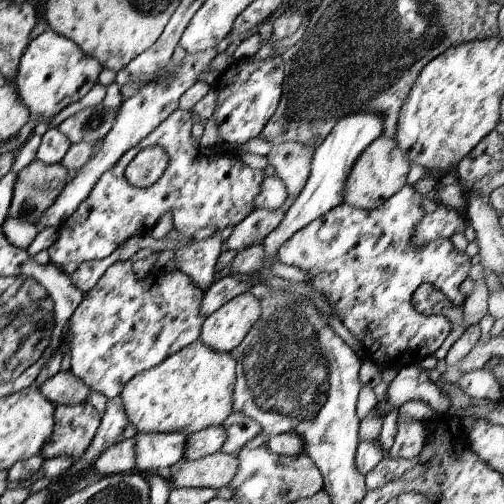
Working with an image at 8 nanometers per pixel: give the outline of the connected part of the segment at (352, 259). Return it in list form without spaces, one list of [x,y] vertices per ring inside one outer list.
[[[406,184],[374,210],[354,208],[343,201],[340,206],[292,235],[277,254],[280,262],[308,272],[312,280],[305,282],[307,287],[304,291],[310,294],[316,290],[327,298],[330,306],[336,310],[335,316],[340,318],[342,324],[361,343],[362,353],[381,370],[394,368],[399,371],[404,367],[419,365],[424,358],[432,356],[452,332],[450,318],[442,314],[426,316],[414,309],[412,294],[420,284],[428,282],[430,286],[441,290],[448,304],[454,308],[462,309],[467,299],[460,292],[460,284],[466,280],[471,266],[468,255],[460,254],[451,239],[446,238],[432,240],[420,248],[412,246],[412,234],[416,232],[416,226],[425,215],[422,209],[423,199],[424,196],[416,192],[413,185]]]

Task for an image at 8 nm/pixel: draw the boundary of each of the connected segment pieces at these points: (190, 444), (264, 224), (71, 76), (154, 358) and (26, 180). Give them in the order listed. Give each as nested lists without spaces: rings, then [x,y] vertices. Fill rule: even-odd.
[[[224,426],[208,427],[206,430],[186,435],[186,448],[184,448],[184,459],[194,460],[214,454],[224,447],[228,434]]]
[[[255,209],[252,214],[234,226],[226,241],[228,250],[238,252],[256,245],[257,240],[266,237],[272,230],[278,228],[284,216],[286,216],[284,210]]]
[[[47,28],[32,40],[31,46],[24,52],[14,83],[20,100],[30,110],[30,118],[42,121],[59,116],[63,107],[84,98],[98,83],[102,70],[103,65],[95,57],[84,53],[75,41]]]
[[[114,262],[96,282],[96,286],[88,290],[83,302],[71,316],[70,326],[65,330],[67,350],[71,354],[69,371],[98,394],[110,399],[122,394],[124,387],[139,372],[155,367],[200,338],[203,324],[207,320],[202,317],[201,312],[204,295],[205,293],[192,284],[187,273],[178,268],[172,272],[156,269],[150,277],[138,280],[129,263]]]
[[[34,159],[19,171],[8,216],[38,224],[67,186],[66,176],[68,169],[63,163],[48,166]]]

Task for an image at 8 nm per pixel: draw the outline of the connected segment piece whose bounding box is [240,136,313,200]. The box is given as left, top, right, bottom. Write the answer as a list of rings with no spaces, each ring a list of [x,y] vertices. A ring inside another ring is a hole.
[[[259,136],[249,140],[242,145],[242,155],[250,152],[250,154],[258,154],[258,156],[266,156],[268,164],[272,164],[275,168],[275,172],[287,185],[288,197],[292,197],[294,200],[298,199],[303,194],[304,186],[311,176],[311,164],[313,154],[302,144],[298,144],[297,141],[289,141],[286,143],[272,144],[264,138]]]

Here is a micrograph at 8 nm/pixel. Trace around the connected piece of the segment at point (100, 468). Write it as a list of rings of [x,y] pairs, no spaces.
[[[126,439],[106,448],[94,462],[94,470],[100,474],[130,474],[136,470],[136,439]]]

